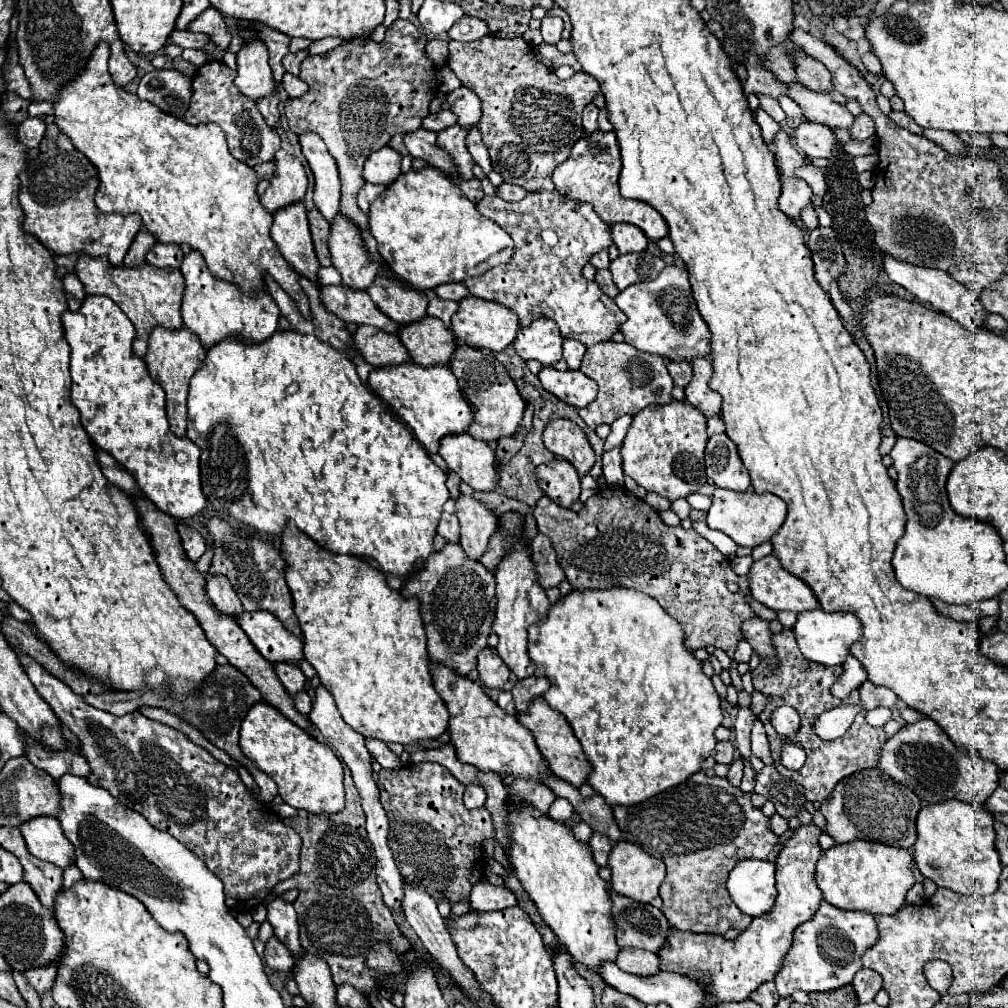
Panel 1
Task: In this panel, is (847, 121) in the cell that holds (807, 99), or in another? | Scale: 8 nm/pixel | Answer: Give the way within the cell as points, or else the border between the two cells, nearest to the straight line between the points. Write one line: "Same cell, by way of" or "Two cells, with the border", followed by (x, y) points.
Same cell, by way of (843, 117)

